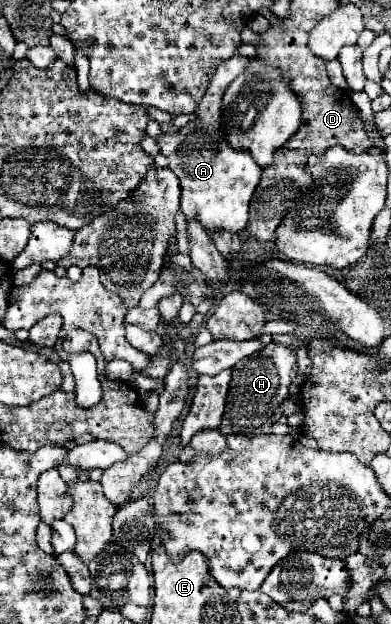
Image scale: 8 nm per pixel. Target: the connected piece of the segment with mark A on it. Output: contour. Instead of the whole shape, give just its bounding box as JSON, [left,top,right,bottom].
[160,57,262,233]

